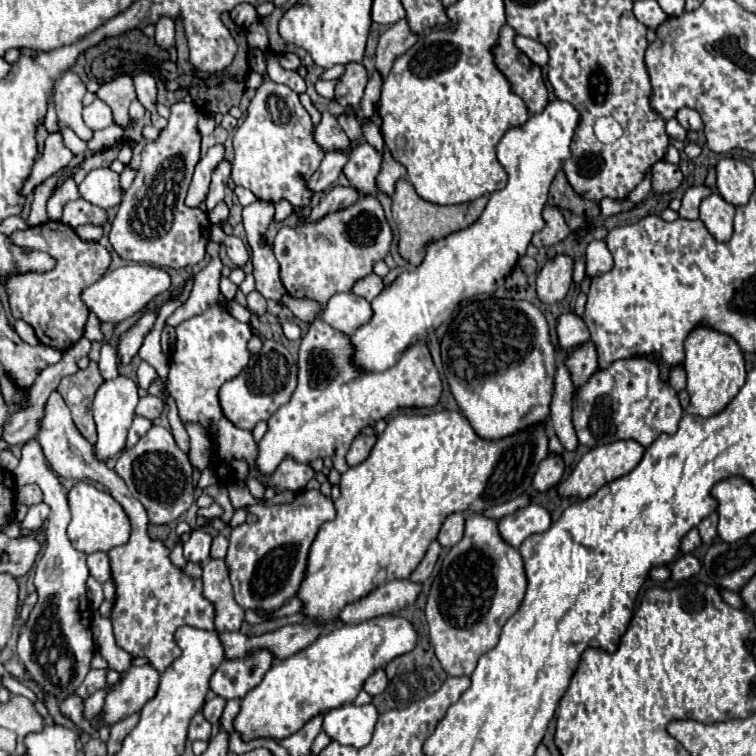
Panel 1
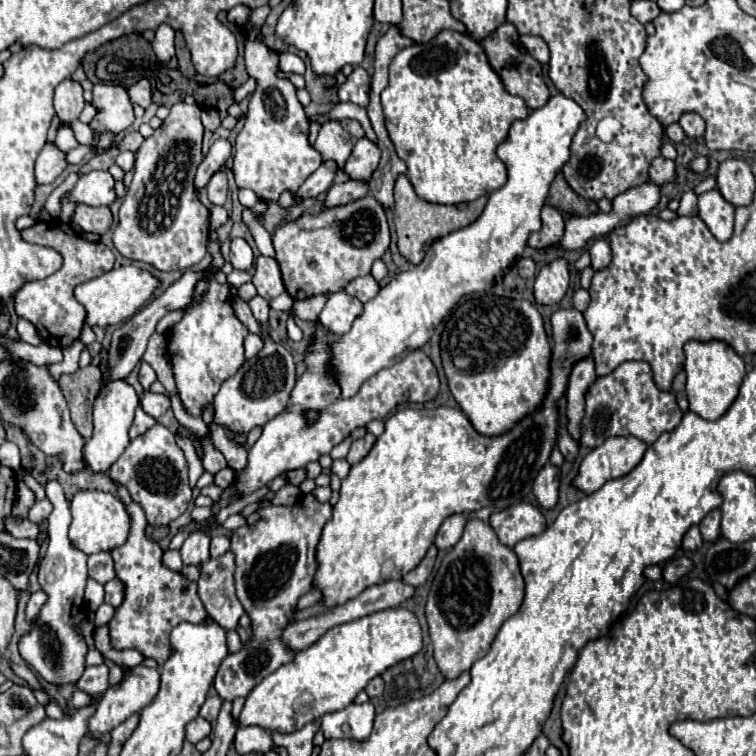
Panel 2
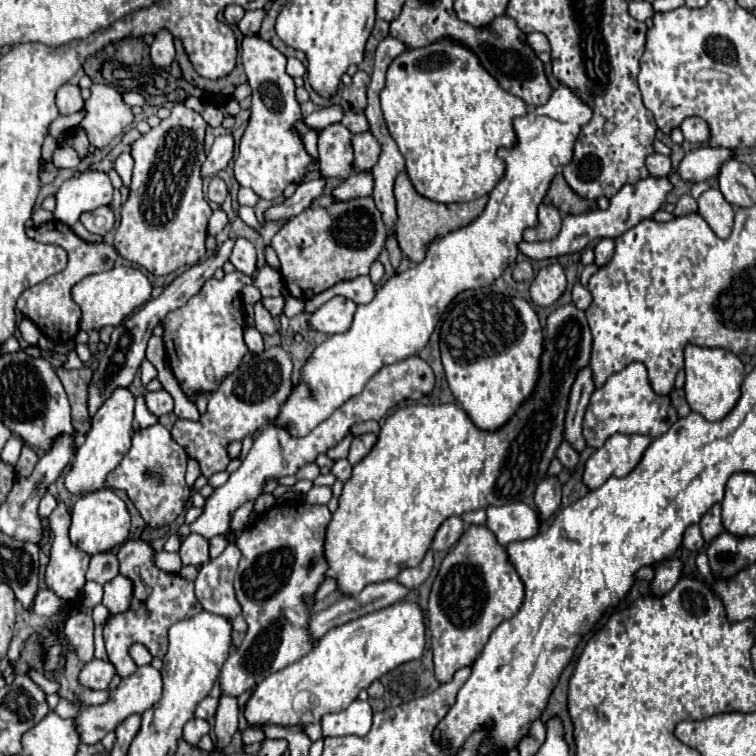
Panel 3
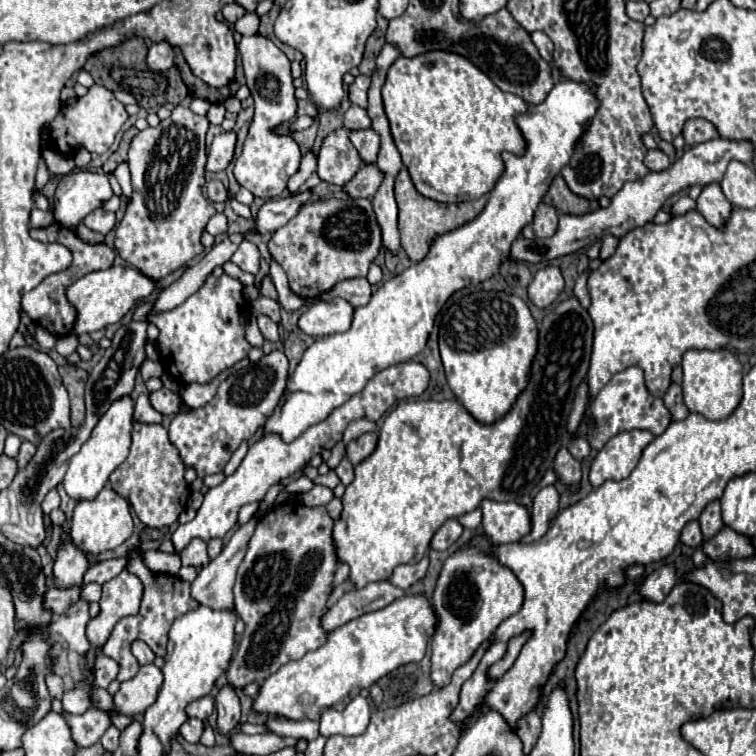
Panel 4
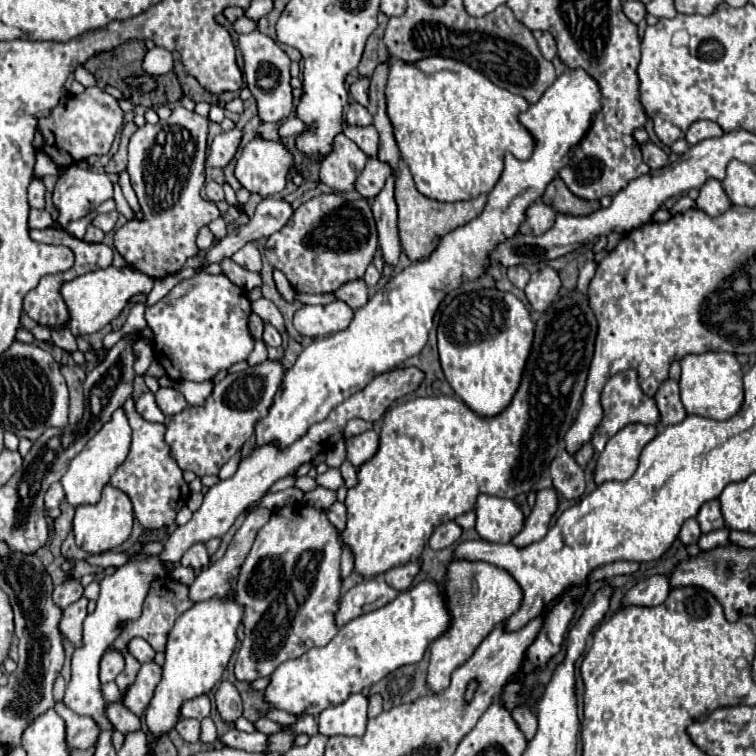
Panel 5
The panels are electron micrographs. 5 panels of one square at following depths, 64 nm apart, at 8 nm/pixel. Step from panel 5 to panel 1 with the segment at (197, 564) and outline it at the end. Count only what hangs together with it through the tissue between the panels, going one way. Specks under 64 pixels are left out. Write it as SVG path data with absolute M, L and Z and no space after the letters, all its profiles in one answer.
M200 528L192 530L188 542L184 542L184 558L186 562L208 562L210 560L210 544L212 544L212 536Z

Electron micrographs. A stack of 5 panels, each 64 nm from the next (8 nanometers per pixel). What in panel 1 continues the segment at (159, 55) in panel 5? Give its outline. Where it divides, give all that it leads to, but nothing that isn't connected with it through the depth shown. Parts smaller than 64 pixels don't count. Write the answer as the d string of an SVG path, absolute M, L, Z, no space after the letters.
M160 18L156 24L156 44L164 50L174 46L174 22L170 18Z

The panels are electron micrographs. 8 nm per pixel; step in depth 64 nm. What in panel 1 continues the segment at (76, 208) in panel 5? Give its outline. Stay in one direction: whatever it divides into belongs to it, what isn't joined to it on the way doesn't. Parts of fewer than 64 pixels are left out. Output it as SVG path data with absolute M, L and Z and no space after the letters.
M96 168L88 172L88 176L78 184L78 192L90 204L96 204L106 210L118 206L122 200L118 180L120 176L110 168Z

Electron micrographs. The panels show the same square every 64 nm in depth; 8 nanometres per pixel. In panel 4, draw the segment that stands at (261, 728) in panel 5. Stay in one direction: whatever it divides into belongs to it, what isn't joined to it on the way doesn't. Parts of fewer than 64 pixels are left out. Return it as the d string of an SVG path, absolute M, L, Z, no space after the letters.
M270 716L266 720L266 730L274 732L278 736L294 736L294 738L304 738L304 740L314 740L318 738L318 722L314 720L282 720L282 718L274 718Z

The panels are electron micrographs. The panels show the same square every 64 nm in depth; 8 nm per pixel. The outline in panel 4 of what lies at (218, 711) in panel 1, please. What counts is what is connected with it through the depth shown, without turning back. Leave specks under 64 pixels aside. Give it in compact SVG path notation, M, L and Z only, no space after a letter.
M212 696L198 698L198 700L194 700L194 702L190 702L190 704L186 706L186 714L188 714L190 718L198 718L198 720L208 718L208 716L212 714L212 710L214 710L214 698L212 698Z

